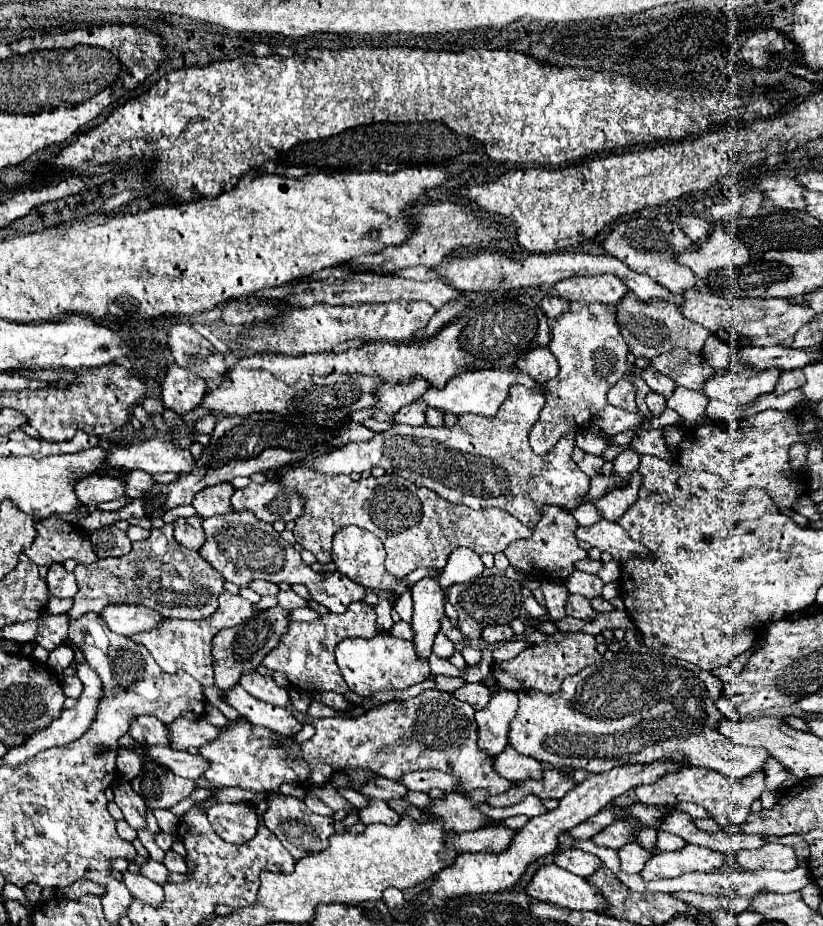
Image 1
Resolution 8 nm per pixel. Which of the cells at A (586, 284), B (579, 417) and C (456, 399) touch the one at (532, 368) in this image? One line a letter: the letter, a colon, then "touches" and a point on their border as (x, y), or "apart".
A: apart
B: touches (556, 363)
C: touches (527, 374)

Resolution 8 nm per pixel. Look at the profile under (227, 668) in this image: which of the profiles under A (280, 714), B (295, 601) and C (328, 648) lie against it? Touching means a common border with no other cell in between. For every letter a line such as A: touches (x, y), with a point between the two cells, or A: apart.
A: touches (230, 688)
B: touches (284, 607)
C: touches (277, 645)

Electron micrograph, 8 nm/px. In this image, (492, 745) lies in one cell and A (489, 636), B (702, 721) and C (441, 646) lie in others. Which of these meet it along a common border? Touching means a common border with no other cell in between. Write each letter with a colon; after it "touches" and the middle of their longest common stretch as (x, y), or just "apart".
A: apart
B: touches (511, 719)
C: apart

